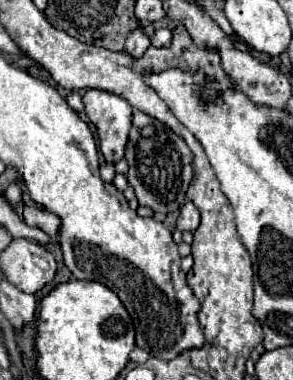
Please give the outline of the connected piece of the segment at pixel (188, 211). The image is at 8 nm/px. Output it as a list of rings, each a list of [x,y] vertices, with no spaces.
[[[187,201],[183,207],[181,207],[181,213],[179,213],[179,219],[177,219],[177,229],[179,231],[195,231],[199,227],[199,211],[197,207]]]

